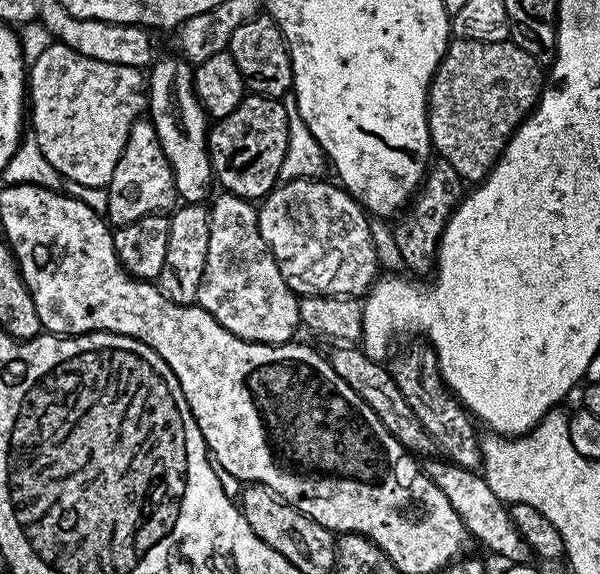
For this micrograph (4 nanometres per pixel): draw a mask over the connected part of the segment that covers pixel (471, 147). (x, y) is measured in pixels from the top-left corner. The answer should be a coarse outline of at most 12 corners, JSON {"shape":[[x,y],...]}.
{"shape":[[452,38],[427,90],[438,158],[482,183],[544,68]]}

